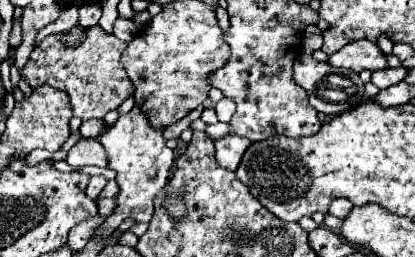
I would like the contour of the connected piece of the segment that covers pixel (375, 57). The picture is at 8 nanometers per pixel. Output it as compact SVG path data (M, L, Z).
M358 40L352 42L350 46L344 46L338 54L332 54L328 62L336 68L346 68L352 72L362 72L362 70L386 70L388 62L384 52L378 48L374 42Z

